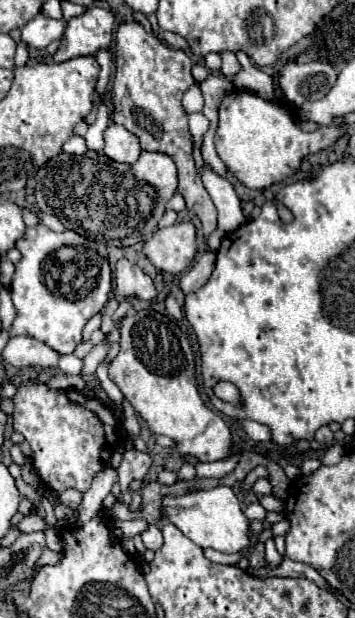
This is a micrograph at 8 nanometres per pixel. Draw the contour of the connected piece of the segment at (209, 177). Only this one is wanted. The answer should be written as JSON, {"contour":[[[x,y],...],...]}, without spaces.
{"contour":[[[204,165],[204,171],[202,171],[202,183],[212,199],[212,203],[216,205],[216,211],[218,211],[218,227],[226,233],[230,231],[236,231],[244,221],[244,213],[240,209],[240,199],[232,187],[230,181],[218,177],[214,171],[210,171],[206,165]]]}

